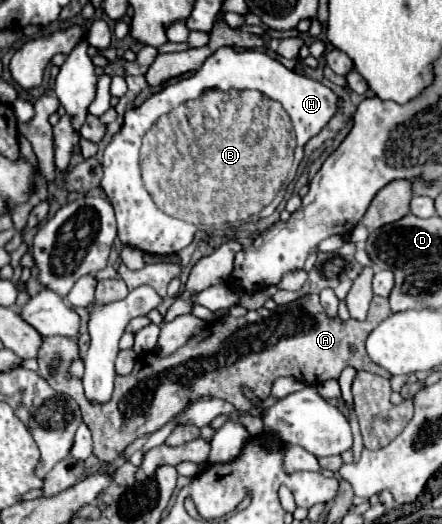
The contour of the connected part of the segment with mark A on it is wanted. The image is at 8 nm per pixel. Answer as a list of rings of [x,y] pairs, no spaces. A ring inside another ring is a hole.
[[[310,293],[306,297],[300,297],[284,307],[278,307],[276,311],[268,311],[268,309],[256,309],[256,311],[248,311],[248,315],[244,317],[222,317],[218,319],[216,323],[212,323],[210,327],[204,329],[204,333],[200,335],[194,335],[186,345],[182,345],[174,355],[170,357],[162,357],[158,353],[146,353],[146,355],[140,355],[136,359],[136,365],[132,369],[132,373],[124,375],[124,377],[116,377],[114,381],[114,393],[112,393],[112,399],[104,405],[90,405],[90,401],[86,399],[84,395],[84,389],[82,389],[82,381],[76,379],[76,377],[70,377],[68,375],[68,369],[70,369],[70,363],[74,359],[78,359],[78,345],[76,341],[68,339],[68,337],[42,337],[42,347],[38,349],[38,373],[42,377],[48,379],[48,383],[56,389],[56,391],[62,391],[66,395],[70,395],[82,409],[82,417],[84,417],[84,423],[88,425],[88,429],[92,431],[92,437],[94,437],[94,455],[102,461],[102,463],[112,463],[136,437],[140,435],[148,435],[148,433],[154,433],[156,429],[160,429],[164,423],[172,421],[186,405],[186,401],[194,399],[194,397],[202,397],[202,395],[212,395],[212,397],[220,397],[220,399],[226,399],[230,401],[232,405],[240,411],[248,411],[253,407],[251,401],[248,401],[244,395],[242,395],[242,385],[248,385],[260,399],[268,399],[270,397],[270,389],[272,389],[272,383],[274,379],[278,377],[296,377],[298,381],[302,383],[310,383],[310,385],[316,385],[316,383],[324,383],[328,379],[338,379],[342,369],[344,367],[354,367],[354,369],[360,371],[370,371],[370,373],[378,373],[386,379],[392,379],[392,375],[382,369],[380,365],[376,365],[374,361],[371,361],[367,355],[365,349],[366,337],[370,335],[370,331],[380,323],[384,321],[386,317],[390,317],[392,311],[390,311],[390,303],[388,299],[382,299],[382,297],[374,297],[372,299],[372,305],[370,305],[370,311],[368,311],[368,319],[366,321],[356,321],[356,319],[348,319],[346,323],[342,323],[342,319],[334,317],[330,319],[326,315],[326,311],[322,311],[322,305],[318,301],[318,295],[316,293]],[[354,343],[356,351],[350,351],[348,345]],[[54,357],[62,357],[62,365],[60,369],[50,375],[48,371],[48,365],[52,363]]]

